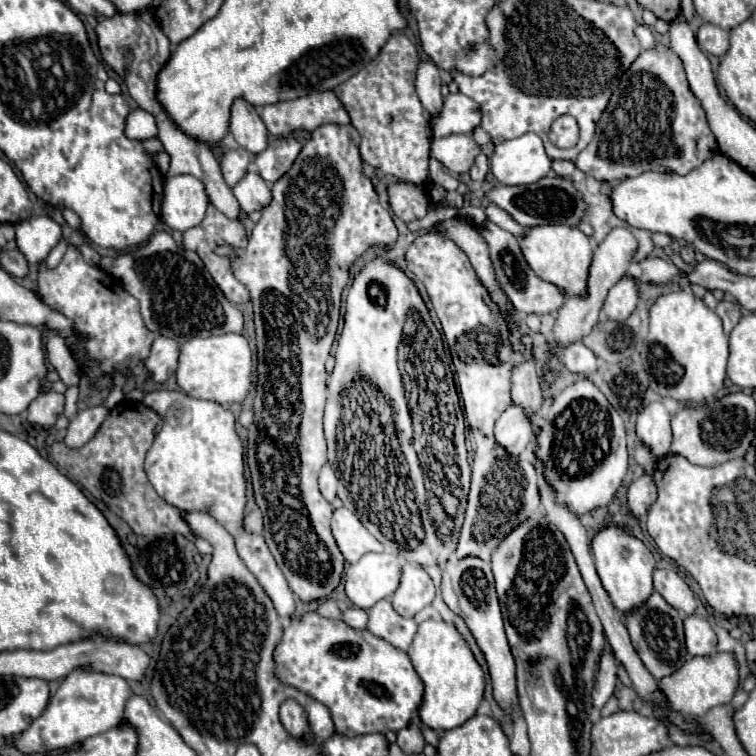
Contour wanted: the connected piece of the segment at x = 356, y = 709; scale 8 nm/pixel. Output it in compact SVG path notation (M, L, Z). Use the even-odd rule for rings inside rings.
M307 613L299 619L293 619L291 625L285 627L283 639L275 649L277 661L277 677L285 681L285 685L293 685L303 693L309 693L313 699L327 705L333 713L335 731L355 737L363 733L387 733L403 729L413 713L419 709L423 701L423 681L417 671L409 663L409 657L403 651L391 649L389 657L373 649L361 635L361 631L345 625L343 621L325 619L319 613Z

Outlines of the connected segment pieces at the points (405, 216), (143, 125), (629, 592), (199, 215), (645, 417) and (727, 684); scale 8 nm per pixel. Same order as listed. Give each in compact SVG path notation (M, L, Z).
M393 183L389 187L389 203L393 213L403 221L421 219L427 213L427 193L413 183Z
M133 109L125 121L125 135L135 141L149 141L157 137L155 117L143 109Z
M605 525L603 529L599 529L591 541L591 553L593 553L601 583L619 611L633 609L633 605L641 605L641 601L645 601L645 597L653 593L655 557L645 547L645 543L633 537L625 527Z
M175 175L167 179L163 193L163 221L177 231L197 227L207 211L209 197L203 183L193 175Z
M661 401L649 403L637 417L637 437L639 441L649 447L651 455L665 457L671 447L671 415L663 407Z
M715 653L715 655L689 659L675 673L659 679L657 687L667 697L671 711L677 711L677 713L683 713L689 717L697 717L697 715L705 715L711 707L729 705L735 695L737 683L739 683L739 671L737 671L737 663L735 663L733 655Z

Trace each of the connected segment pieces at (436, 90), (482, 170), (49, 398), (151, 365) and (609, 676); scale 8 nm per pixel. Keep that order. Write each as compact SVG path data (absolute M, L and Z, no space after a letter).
M419 61L417 69L417 95L423 107L429 111L431 117L437 117L443 109L443 95L441 95L441 79L439 69L433 63Z
M477 155L477 159L475 159L473 167L469 169L471 179L473 179L473 181L483 181L483 179L485 179L485 175L487 175L487 171L489 171L487 157L485 157L485 155Z
M47 391L41 393L27 409L27 419L31 423L37 423L41 427L51 427L57 421L57 415L63 413L65 407L65 395L55 393L55 391Z
M157 337L151 347L151 355L145 359L145 365L157 383L167 381L175 373L179 359L179 343L169 337Z
M603 653L601 655L601 665L599 665L599 673L597 673L597 685L593 689L595 709L601 709L605 705L605 701L613 695L615 683L617 683L617 667L619 667L619 661L615 659L613 653Z

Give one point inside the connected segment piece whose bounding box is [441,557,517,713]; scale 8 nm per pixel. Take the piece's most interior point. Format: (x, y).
(467, 583)

